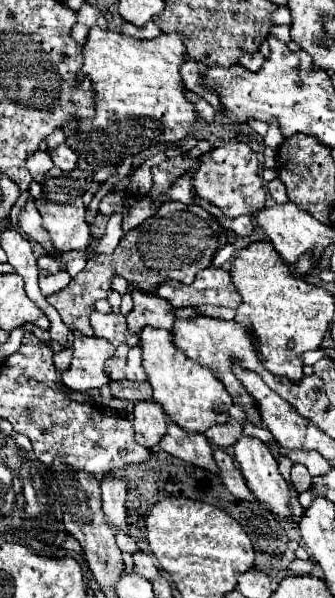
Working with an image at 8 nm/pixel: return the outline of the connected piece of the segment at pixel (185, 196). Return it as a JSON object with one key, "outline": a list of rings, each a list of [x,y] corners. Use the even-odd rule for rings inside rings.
{"outline":[[[183,175],[181,179],[177,179],[175,185],[169,189],[169,193],[161,195],[161,201],[165,201],[167,197],[175,199],[175,201],[181,201],[183,205],[197,205],[195,197],[193,197],[193,189],[191,189],[191,177]]]}

